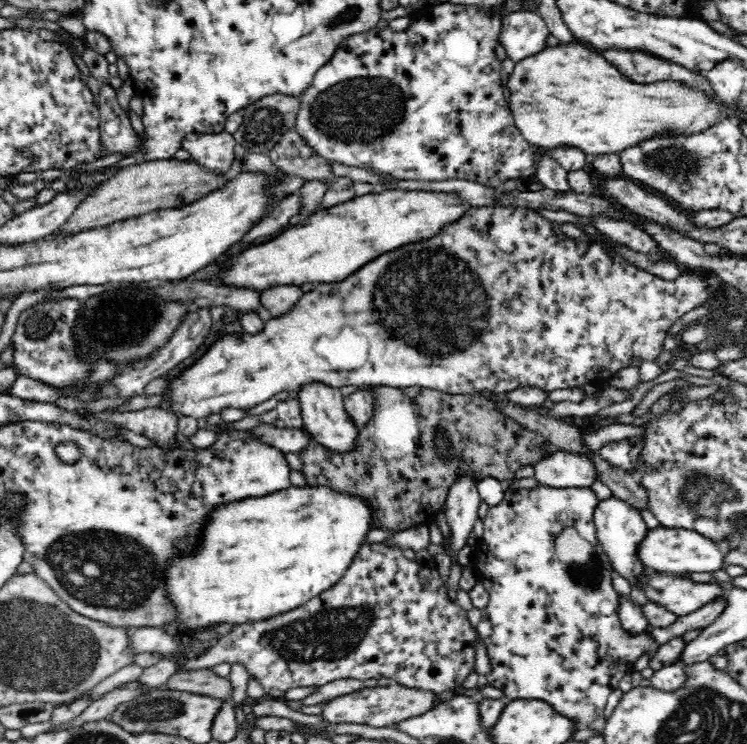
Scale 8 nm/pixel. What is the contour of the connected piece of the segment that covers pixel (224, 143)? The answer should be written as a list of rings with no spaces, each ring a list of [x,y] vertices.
[[[225,130],[215,135],[190,133],[184,136],[181,148],[191,156],[190,161],[210,173],[230,173],[236,140]]]

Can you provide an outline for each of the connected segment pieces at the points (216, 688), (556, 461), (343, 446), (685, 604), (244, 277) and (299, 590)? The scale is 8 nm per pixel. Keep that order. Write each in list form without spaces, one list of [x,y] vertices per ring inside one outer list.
[[[212,669],[176,673],[165,686],[175,691],[192,692],[222,700],[229,699],[234,692],[229,677],[222,678]]]
[[[554,449],[546,459],[534,465],[535,479],[552,488],[591,488],[598,478],[592,455]]]
[[[307,383],[298,390],[297,400],[300,402],[303,426],[316,442],[343,454],[354,448],[354,440],[360,428],[352,422],[346,412],[344,397],[338,388],[321,383]]]
[[[612,496],[598,503],[593,514],[593,521],[597,539],[603,546],[613,570],[625,578],[632,589],[640,588],[648,598],[648,602],[658,604],[679,617],[696,612],[717,598],[716,596],[724,594],[725,590],[716,583],[696,583],[691,578],[681,578],[679,575],[658,572],[645,566],[639,557],[639,546],[650,528],[644,523],[640,509]]]
[[[383,189],[364,196],[354,195],[345,202],[316,210],[305,217],[301,223],[304,226],[296,224],[294,228],[282,230],[282,234],[270,242],[248,246],[244,252],[234,252],[232,256],[228,254],[226,260],[218,258],[212,262],[216,263],[214,276],[198,281],[260,292],[275,287],[274,282],[298,286],[305,282],[335,283],[384,252],[434,236],[444,224],[458,220],[467,208],[456,193]]]
[[[290,486],[266,496],[224,502],[208,516],[198,550],[174,558],[164,578],[164,595],[176,612],[166,628],[182,637],[222,623],[256,622],[301,608],[342,578],[366,532],[374,529],[372,509],[364,499],[325,486]]]

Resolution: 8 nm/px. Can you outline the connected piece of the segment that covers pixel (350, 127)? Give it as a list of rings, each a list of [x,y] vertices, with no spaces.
[[[439,3],[431,9],[425,9],[415,16],[413,22],[402,30],[395,30],[388,26],[376,30],[376,27],[368,32],[348,37],[335,55],[322,68],[315,72],[312,84],[299,96],[300,108],[296,118],[296,131],[303,136],[304,142],[311,146],[313,152],[332,160],[334,163],[342,163],[346,166],[364,167],[372,166],[380,174],[390,175],[396,179],[416,179],[429,183],[439,180],[460,179],[476,182],[486,187],[499,190],[505,180],[522,180],[529,182],[536,176],[538,151],[531,146],[520,134],[520,130],[513,124],[512,111],[504,98],[504,85],[500,76],[501,61],[498,60],[494,46],[498,44],[500,34],[500,22],[502,13],[498,7],[490,17],[480,7]]]

